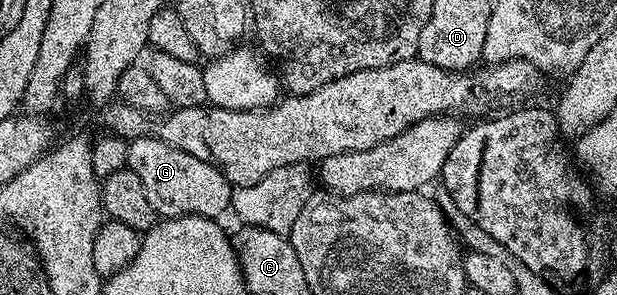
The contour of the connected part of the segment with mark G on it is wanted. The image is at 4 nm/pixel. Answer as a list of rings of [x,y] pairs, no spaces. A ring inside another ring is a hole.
[[[152,134],[132,137],[128,143],[127,166],[135,170],[135,174],[139,174],[147,199],[150,200],[158,217],[221,218],[224,212],[230,211],[234,185],[227,182],[227,178],[215,165],[203,162]]]

